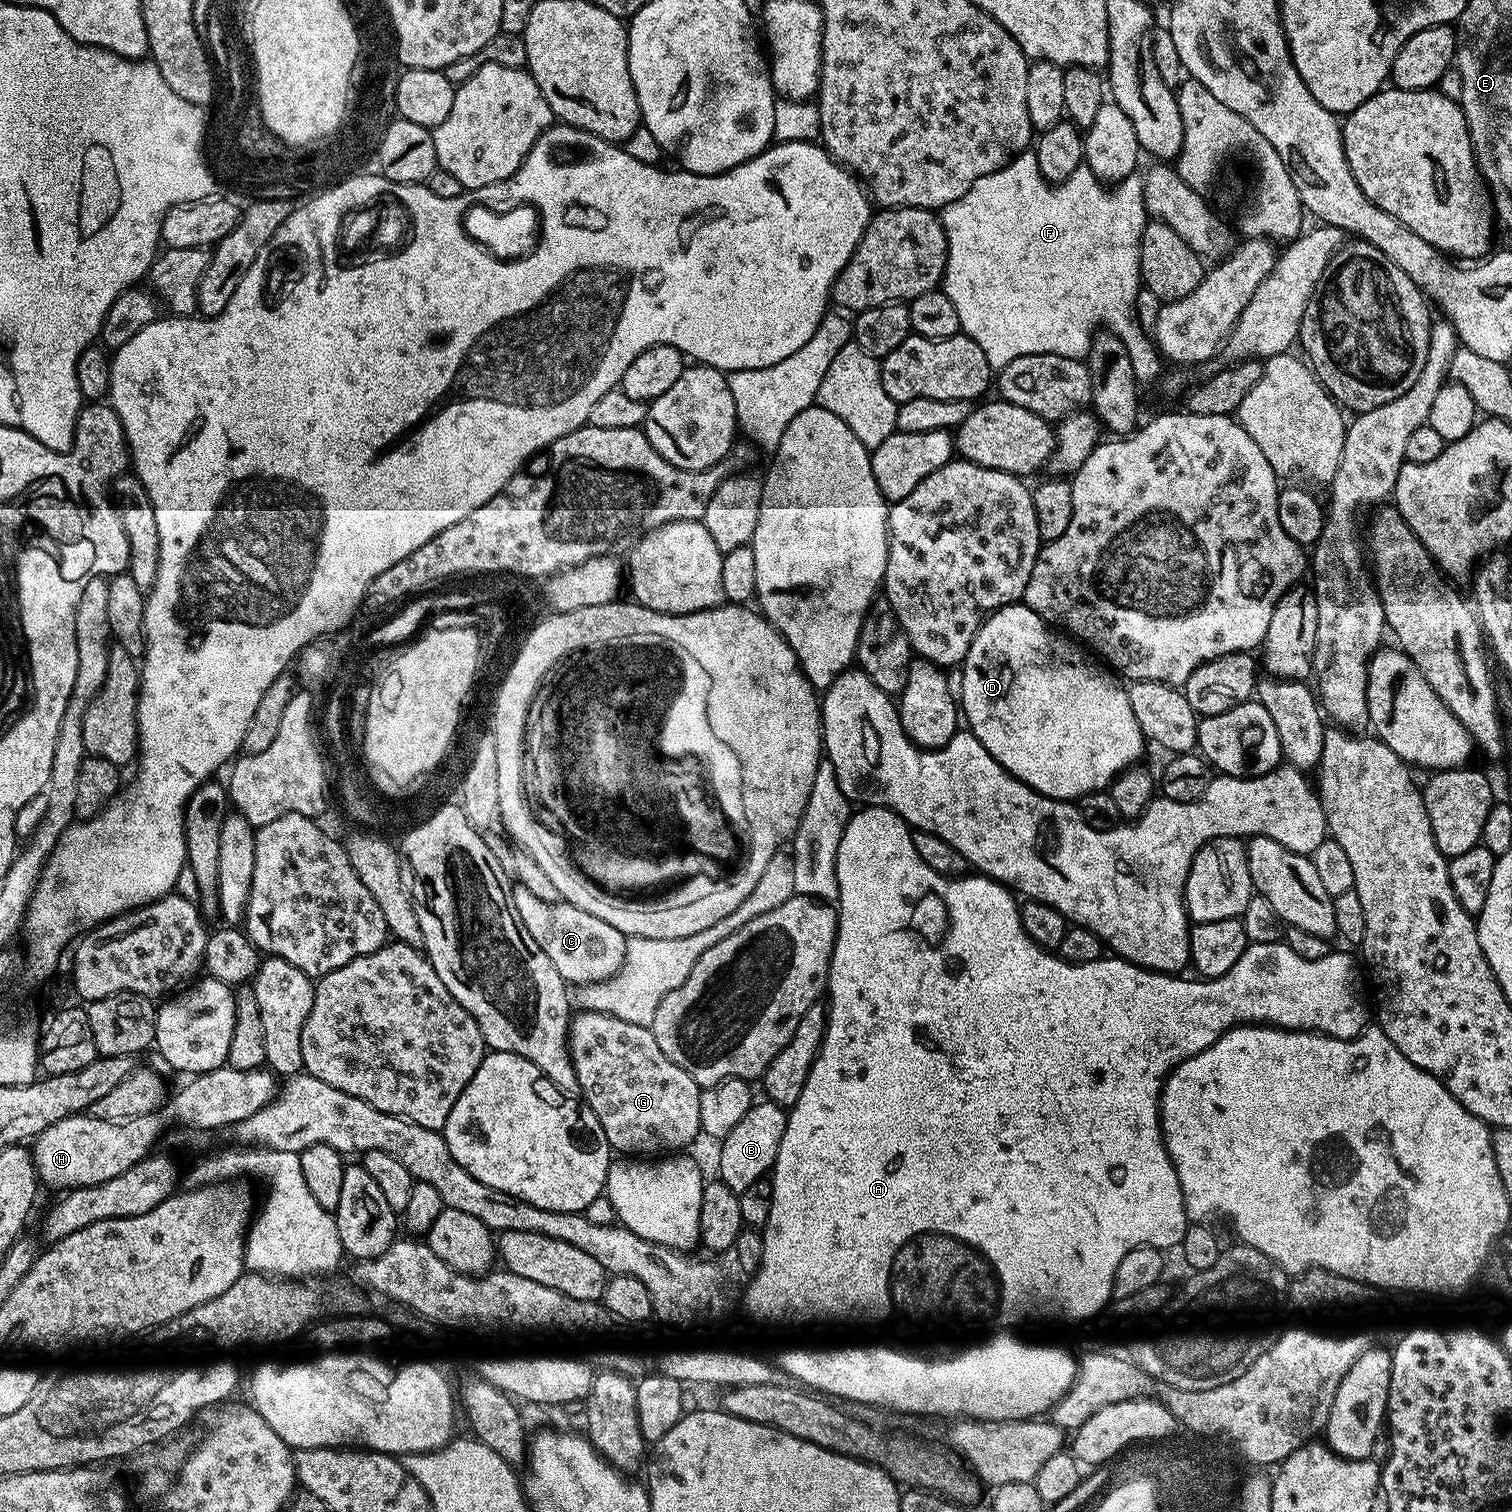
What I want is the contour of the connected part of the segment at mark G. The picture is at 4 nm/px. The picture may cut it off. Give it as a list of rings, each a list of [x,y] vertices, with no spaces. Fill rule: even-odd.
[[[577,1011],[572,1025],[567,1025],[568,1052],[572,1056],[574,1074],[578,1078],[578,1092],[583,1103],[588,1105],[598,1118],[602,1130],[606,1130],[608,1145],[613,1153],[623,1154],[628,1158],[652,1158],[657,1154],[676,1154],[701,1135],[700,1101],[701,1086],[678,1066],[658,1046],[651,1027],[643,1028],[634,1022],[622,1022],[601,1012]]]

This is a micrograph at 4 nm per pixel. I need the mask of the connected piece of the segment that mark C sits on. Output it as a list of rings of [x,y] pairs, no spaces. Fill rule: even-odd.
[[[519,883],[511,889],[510,895],[526,930],[530,930],[530,938],[542,946],[559,979],[572,986],[597,984],[599,980],[611,978],[622,966],[626,938],[614,930],[614,926],[602,922],[602,918],[586,914],[586,910],[571,902],[542,901]]]

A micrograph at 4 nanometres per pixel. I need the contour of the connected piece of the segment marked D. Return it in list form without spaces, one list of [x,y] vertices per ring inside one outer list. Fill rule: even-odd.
[[[1017,602],[997,608],[981,624],[962,665],[962,694],[958,697],[958,704],[962,709],[967,731],[976,736],[978,742],[982,742],[982,746],[986,746],[988,753],[1007,772],[1017,776],[1024,784],[1029,784],[1035,792],[1040,792],[1044,796],[1050,796],[1061,802],[1072,802],[1077,798],[1087,796],[1088,793],[1099,793],[1101,790],[1107,789],[1119,772],[1132,767],[1141,759],[1140,755],[1144,752],[1146,739],[1139,728],[1138,719],[1134,716],[1128,691],[1129,689],[1122,683],[1121,677],[1111,667],[1101,663],[1091,651],[1085,650],[1075,639],[1069,638],[1063,631],[1057,630],[1053,625],[1044,621],[1038,613],[1030,610],[1027,604]]]

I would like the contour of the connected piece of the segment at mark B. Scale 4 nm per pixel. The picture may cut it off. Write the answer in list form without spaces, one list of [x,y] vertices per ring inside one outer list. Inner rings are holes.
[[[771,1102],[763,1103],[753,1103],[752,1108],[746,1110],[742,1122],[738,1122],[738,1126],[734,1126],[734,1130],[730,1130],[730,1134],[726,1134],[719,1145],[719,1179],[737,1194],[746,1190],[746,1186],[758,1182],[758,1178],[771,1173],[778,1158],[778,1146],[782,1146],[782,1134],[786,1134],[788,1112]]]

